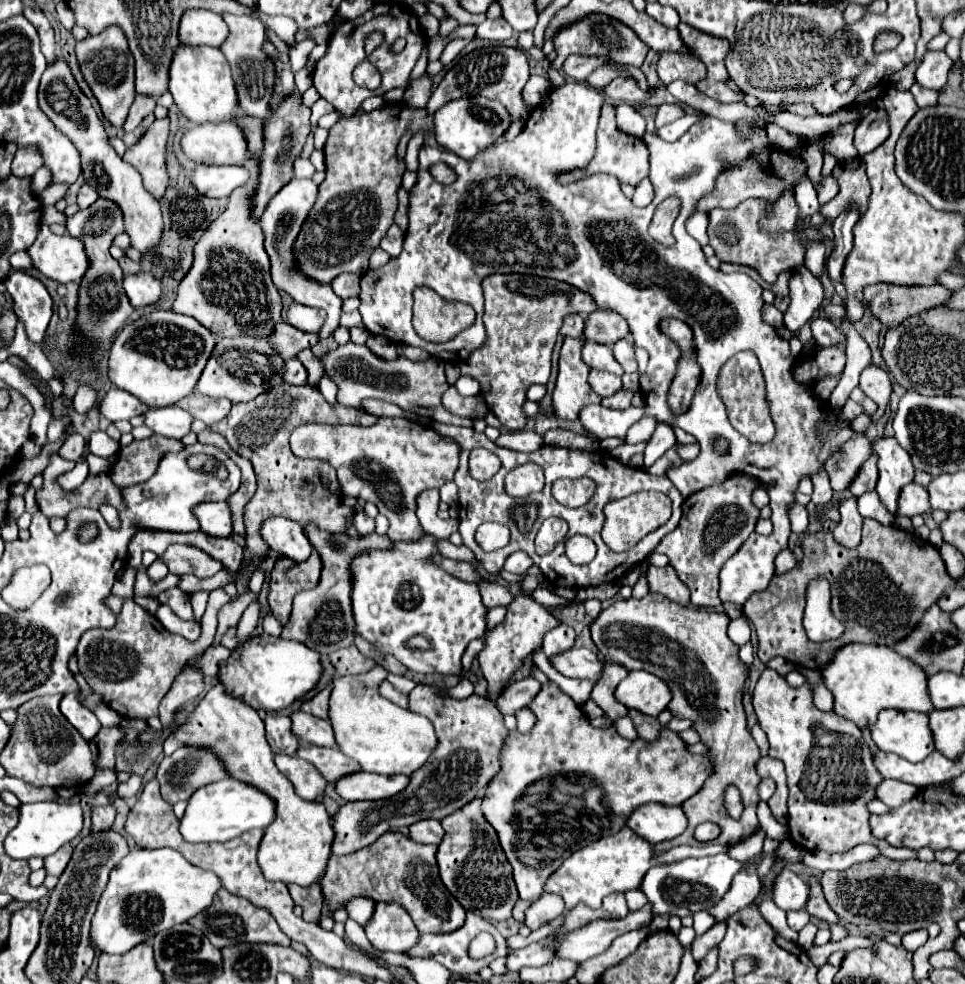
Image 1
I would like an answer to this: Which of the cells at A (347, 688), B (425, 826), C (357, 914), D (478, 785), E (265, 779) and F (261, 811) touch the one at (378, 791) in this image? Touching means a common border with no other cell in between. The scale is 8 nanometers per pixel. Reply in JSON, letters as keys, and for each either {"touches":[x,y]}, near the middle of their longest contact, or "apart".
{"A":{"touches":[385,774]},"B":"apart","C":"apart","D":{"touches":[381,799]},"E":"apart","F":"apart"}

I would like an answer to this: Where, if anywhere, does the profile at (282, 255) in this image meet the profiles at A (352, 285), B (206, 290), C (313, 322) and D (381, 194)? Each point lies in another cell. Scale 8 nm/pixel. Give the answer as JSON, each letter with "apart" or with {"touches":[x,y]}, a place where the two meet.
{"A":{"touches":[334,292]},"B":{"touches":[268,255]},"C":{"touches":[313,307]},"D":{"touches":[296,238]}}

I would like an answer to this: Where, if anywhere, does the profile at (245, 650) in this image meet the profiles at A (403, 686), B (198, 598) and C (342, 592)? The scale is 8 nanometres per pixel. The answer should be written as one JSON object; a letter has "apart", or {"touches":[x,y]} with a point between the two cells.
{"A":"apart","B":"apart","C":{"touches":[301,643]}}

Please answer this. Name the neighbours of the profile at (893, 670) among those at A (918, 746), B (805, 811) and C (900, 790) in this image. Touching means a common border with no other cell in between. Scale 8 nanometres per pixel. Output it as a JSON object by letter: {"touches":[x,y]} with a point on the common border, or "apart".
{"A":{"touches":[897,709]},"B":{"touches":[847,719]},"C":"apart"}

